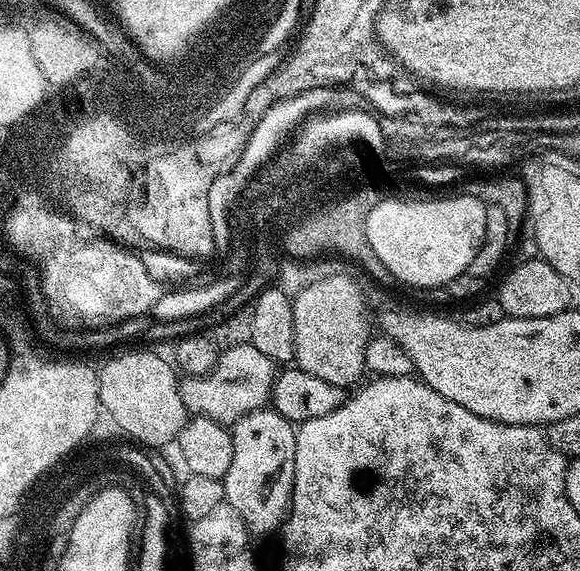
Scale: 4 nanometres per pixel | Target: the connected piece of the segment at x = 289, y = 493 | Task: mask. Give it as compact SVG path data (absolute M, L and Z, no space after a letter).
M272 407L256 408L236 420L231 425L233 434L233 453L231 466L225 475L225 499L243 518L245 527L254 537L265 536L268 532L276 533L289 515L289 504L293 500L293 475L295 474L295 438L294 425L283 418Z

